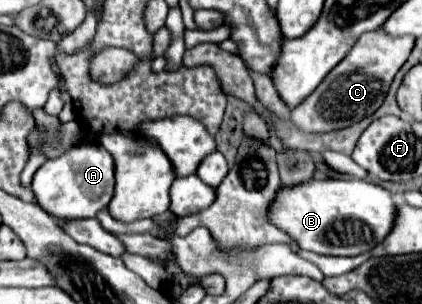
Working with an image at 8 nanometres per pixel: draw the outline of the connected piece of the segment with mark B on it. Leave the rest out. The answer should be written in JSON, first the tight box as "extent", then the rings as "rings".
{"extent":[268,180,396,256],"rings":[[[316,180],[280,186],[268,206],[268,222],[286,232],[302,250],[322,256],[358,256],[370,252],[392,230],[396,202],[388,190],[366,180]]]}

